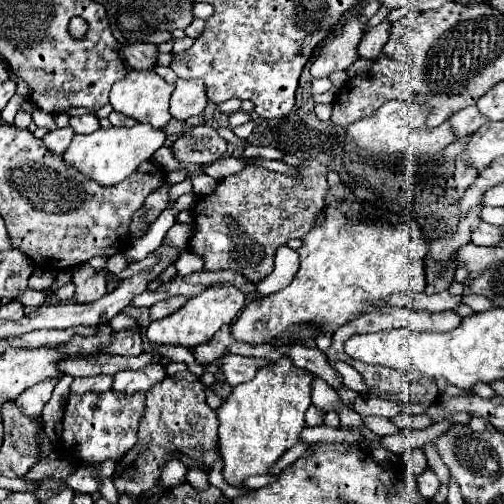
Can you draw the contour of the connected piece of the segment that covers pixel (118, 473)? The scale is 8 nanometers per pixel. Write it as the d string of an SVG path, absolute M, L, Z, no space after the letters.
M190 371L166 375L158 385L154 385L154 389L146 391L146 409L140 419L138 443L118 461L112 481L118 493L130 493L138 497L158 483L160 471L166 461L174 459L174 451L190 455L204 465L212 465L216 459L216 447L218 417L216 411L206 405L202 381Z

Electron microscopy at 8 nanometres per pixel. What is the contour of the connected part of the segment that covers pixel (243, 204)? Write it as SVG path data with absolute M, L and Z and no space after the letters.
M318 161L298 165L298 177L250 165L218 181L214 195L198 195L194 203L196 231L190 239L190 251L204 257L206 271L232 269L248 281L262 281L274 269L276 249L314 227L328 191L326 173L326 165Z

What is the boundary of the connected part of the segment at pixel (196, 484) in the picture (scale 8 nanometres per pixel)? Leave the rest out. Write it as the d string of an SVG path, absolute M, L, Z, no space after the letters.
M188 469L188 473L186 473L186 483L190 483L198 493L204 491L206 487L210 487L208 473L202 471L202 469Z

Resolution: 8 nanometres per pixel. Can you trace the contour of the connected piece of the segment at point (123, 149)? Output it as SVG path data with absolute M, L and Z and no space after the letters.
M134 125L134 127L108 127L98 129L90 135L76 135L70 143L70 149L64 153L64 161L74 165L100 185L116 185L126 179L142 161L148 161L156 149L160 149L166 141L166 133L162 129L154 129L152 125Z

